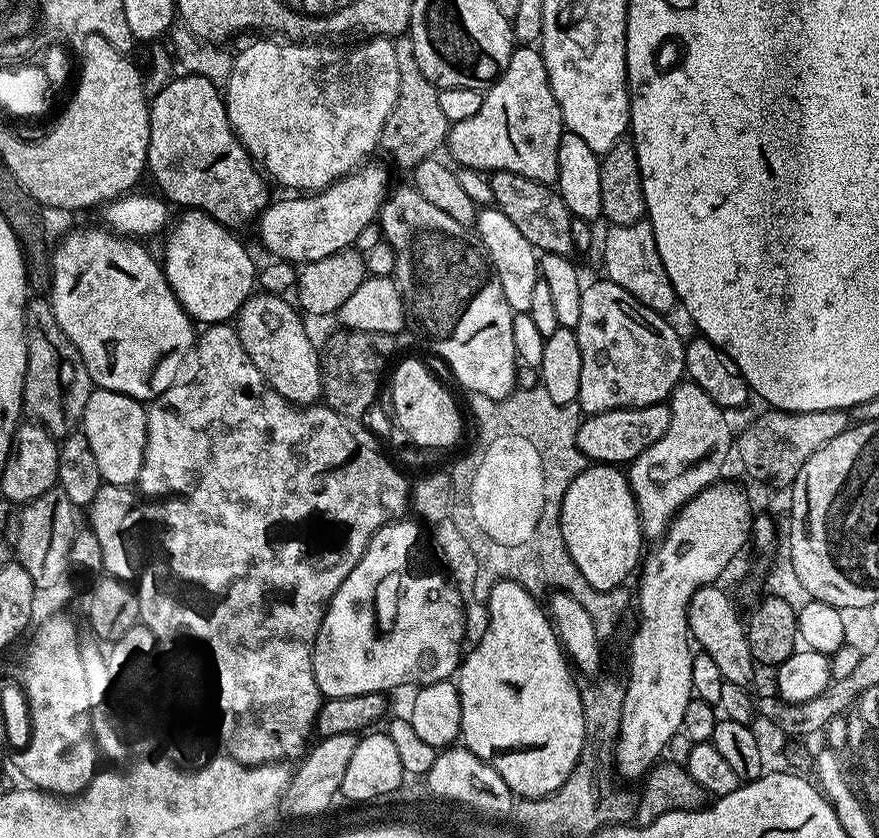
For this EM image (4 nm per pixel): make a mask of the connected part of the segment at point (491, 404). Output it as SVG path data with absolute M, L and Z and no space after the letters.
M535 388L534 390L517 390L505 400L491 400L485 396L472 396L472 412L476 415L476 442L474 447L466 456L457 459L462 472L470 472L476 474L476 484L472 484L472 512L476 512L476 520L480 520L480 524L484 524L484 528L488 528L488 532L484 532L484 536L476 536L477 542L495 542L496 548L492 548L486 554L488 560L488 568L493 568L496 572L502 573L502 580L513 580L522 585L527 592L533 594L547 593L549 590L565 592L570 594L578 602L582 602L582 610L586 610L586 614L590 614L590 618L594 622L596 635L601 640L608 640L615 628L619 626L620 619L624 616L628 604L630 608L630 596L624 593L623 587L614 590L594 590L594 586L590 586L590 582L586 582L586 578L582 578L582 570L578 570L578 566L574 566L574 558L570 558L570 550L566 546L566 542L562 538L562 530L560 529L560 507L562 506L562 498L566 494L566 490L570 486L570 482L574 482L574 478L578 474L582 474L586 467L586 461L582 450L578 450L576 445L576 435L578 434L578 426L582 419L582 413L579 403L559 404L550 399L550 394L546 394L544 388Z

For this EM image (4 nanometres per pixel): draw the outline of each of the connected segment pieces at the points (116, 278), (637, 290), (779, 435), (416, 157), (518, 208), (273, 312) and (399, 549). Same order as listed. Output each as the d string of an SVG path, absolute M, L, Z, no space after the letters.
M103 230L104 232L80 232L77 236L68 236L60 245L55 245L54 251L50 256L52 265L52 291L50 293L50 303L54 310L54 318L58 318L58 326L62 326L62 330L66 330L66 338L70 338L70 342L74 342L74 346L78 350L78 354L82 358L82 362L86 366L86 370L90 374L93 385L106 390L114 390L121 392L127 396L133 396L141 402L151 402L157 396L162 395L167 388L171 388L177 383L180 367L184 364L184 359L193 355L196 342L198 339L198 328L192 317L186 314L186 310L178 302L178 298L174 294L174 290L170 290L170 286L164 277L164 269L161 261L156 260L143 248L141 241L136 238L129 238L119 235L111 230Z
M639 220L630 226L612 226L604 236L604 268L607 279L612 280L622 290L626 290L642 306L661 314L668 314L672 307L677 307L676 291L666 274L666 266L662 266L662 258L658 254L658 242L654 242L652 223Z
M764 410L760 417L753 424L748 424L744 429L739 429L735 437L734 444L742 454L741 466L743 471L749 476L752 475L753 481L761 485L771 486L791 486L796 480L798 470L806 466L806 458L810 454L818 454L826 442L834 442L838 434L842 434L850 427L850 416L844 410L814 410L813 412L782 412L779 410Z
M400 35L393 44L400 69L400 94L394 110L386 120L382 148L385 148L393 160L408 172L416 168L420 162L431 159L437 153L435 151L447 143L450 122L439 108L439 89L429 82L418 67L411 35Z
M493 172L490 179L494 198L492 204L530 242L530 246L541 253L549 252L559 256L571 257L574 249L572 247L572 222L573 215L568 211L566 202L562 202L559 191L555 187L539 184L536 180L526 178L522 174L510 174L509 172Z
M253 294L236 313L234 327L250 362L254 362L254 366L262 374L264 383L269 384L278 395L289 400L291 404L312 406L321 399L324 391L320 377L320 353L317 345L312 345L312 340L304 329L303 322L305 321L301 313L291 303L288 305L286 301L284 296Z
M408 519L393 520L377 530L366 546L366 554L346 574L346 582L338 586L328 604L312 651L314 682L318 682L321 697L333 700L371 692L388 694L391 688L403 684L423 686L457 675L466 648L464 597L443 571L432 569L420 528Z

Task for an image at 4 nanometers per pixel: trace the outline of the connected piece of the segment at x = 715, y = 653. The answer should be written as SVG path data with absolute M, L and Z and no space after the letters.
M707 584L692 595L688 603L688 630L695 647L714 658L715 665L721 670L721 678L747 689L748 683L756 676L758 665L750 654L745 621L742 616L740 620L735 602L723 590L716 584Z

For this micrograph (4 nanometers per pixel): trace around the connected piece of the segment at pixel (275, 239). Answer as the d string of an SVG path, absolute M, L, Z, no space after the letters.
M365 163L343 180L335 180L329 188L320 192L292 198L296 200L269 203L258 217L260 240L269 257L303 266L318 258L351 249L359 232L379 217L380 209L390 195L387 170L380 164L372 163Z

